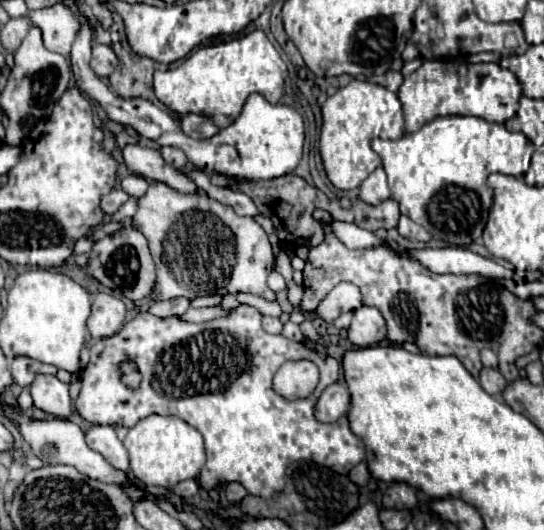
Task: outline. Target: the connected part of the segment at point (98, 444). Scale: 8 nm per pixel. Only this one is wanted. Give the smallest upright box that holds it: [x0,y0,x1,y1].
[86,426,130,472]

